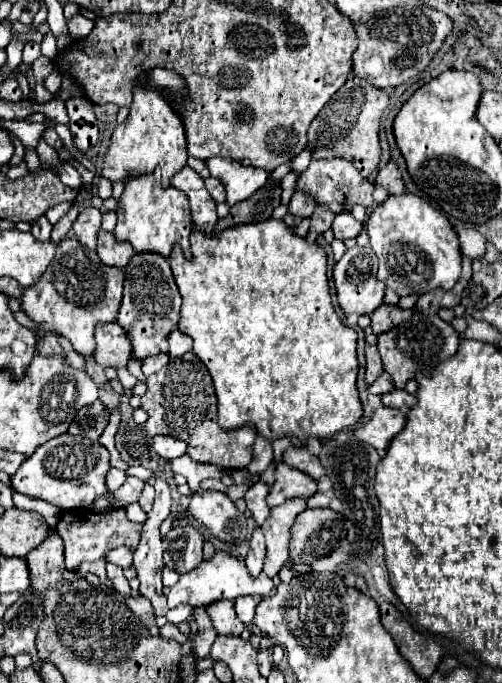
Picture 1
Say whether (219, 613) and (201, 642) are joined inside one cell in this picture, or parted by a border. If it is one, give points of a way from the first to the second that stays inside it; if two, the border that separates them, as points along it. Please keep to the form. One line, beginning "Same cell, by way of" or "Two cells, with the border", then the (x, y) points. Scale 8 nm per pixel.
Two cells, with the border (206, 609), (208, 616), (210, 617), (212, 624), (214, 625), (215, 631), (219, 635)

